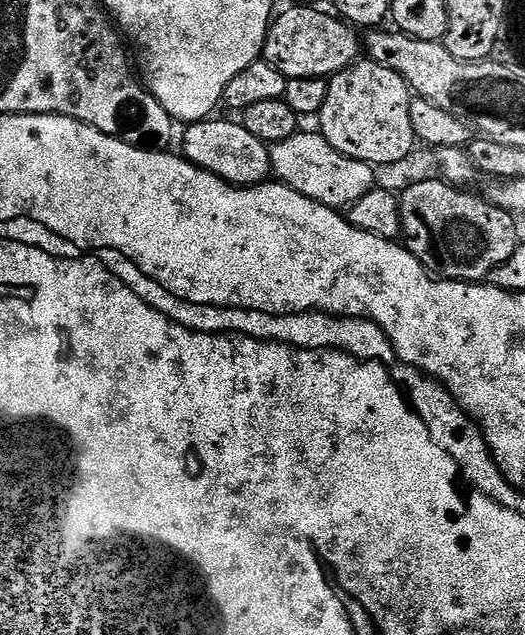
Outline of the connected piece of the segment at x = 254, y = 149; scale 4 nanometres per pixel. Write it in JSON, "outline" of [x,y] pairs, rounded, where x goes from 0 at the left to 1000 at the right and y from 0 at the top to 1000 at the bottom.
{"outline":[[[415,186],[389,187],[383,194],[366,194],[352,202],[354,214],[343,219],[352,249],[448,294],[488,294],[493,288],[509,287],[516,280],[516,233],[510,227],[495,222],[495,216],[480,216],[480,209],[472,209],[459,192],[436,194],[430,187]]]}

